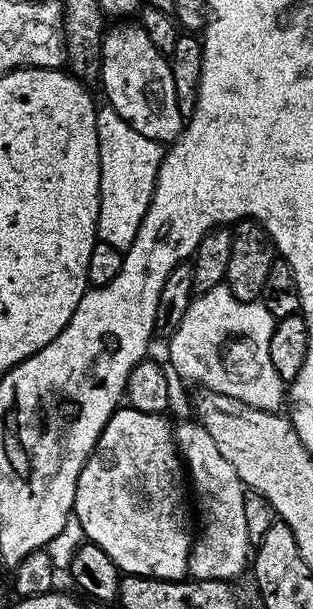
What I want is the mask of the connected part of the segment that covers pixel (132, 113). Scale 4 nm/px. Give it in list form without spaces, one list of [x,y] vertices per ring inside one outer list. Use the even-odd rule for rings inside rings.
[[[140,25],[111,27],[103,35],[98,76],[102,80],[107,103],[139,135],[161,144],[170,144],[180,137],[186,120],[178,108],[171,63],[163,51],[154,47],[150,36]]]

